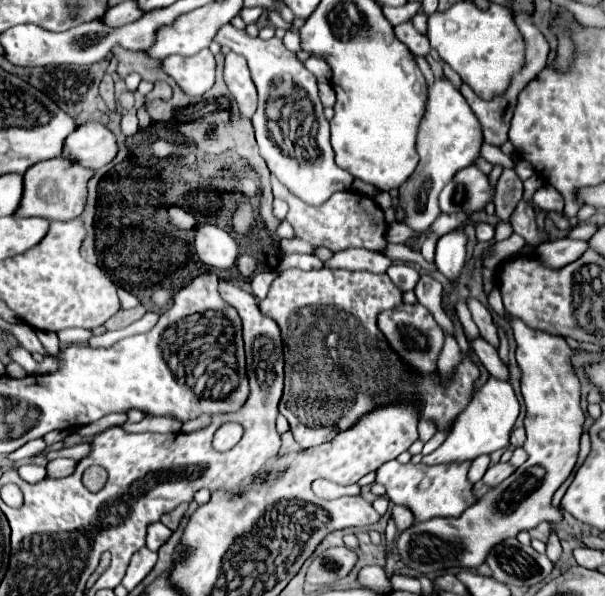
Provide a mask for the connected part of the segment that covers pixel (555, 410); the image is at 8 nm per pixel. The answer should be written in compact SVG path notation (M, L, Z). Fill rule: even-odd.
M506 314L510 320L510 328L516 340L516 362L520 366L522 378L520 378L520 392L526 406L526 442L522 444L524 452L528 454L528 460L510 474L510 478L502 480L500 484L492 486L484 496L480 496L470 508L466 508L458 518L432 518L426 522L416 522L408 530L404 530L398 538L398 552L402 562L410 566L412 570L418 570L422 574L436 574L440 570L450 568L470 568L476 570L486 562L488 552L504 542L506 538L516 538L522 530L532 530L540 522L557 523L562 521L563 514L560 509L552 506L552 496L558 490L558 486L568 478L570 470L574 468L578 460L580 450L580 436L584 432L584 412L580 408L580 380L572 368L570 356L572 348L566 344L562 336L548 334L544 330L534 330L526 326L520 318L514 318Z

